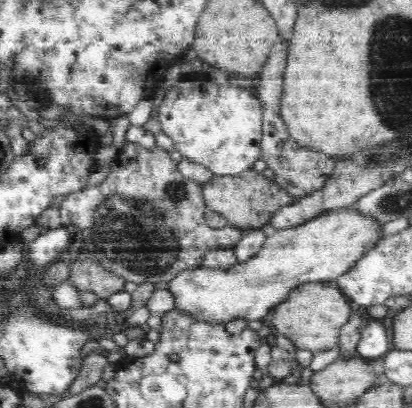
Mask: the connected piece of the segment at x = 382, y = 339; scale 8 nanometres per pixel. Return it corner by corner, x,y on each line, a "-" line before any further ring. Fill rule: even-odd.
369,318
365,328
361,329
360,339
357,342
357,354
365,360
384,356
391,350
389,332
380,320

